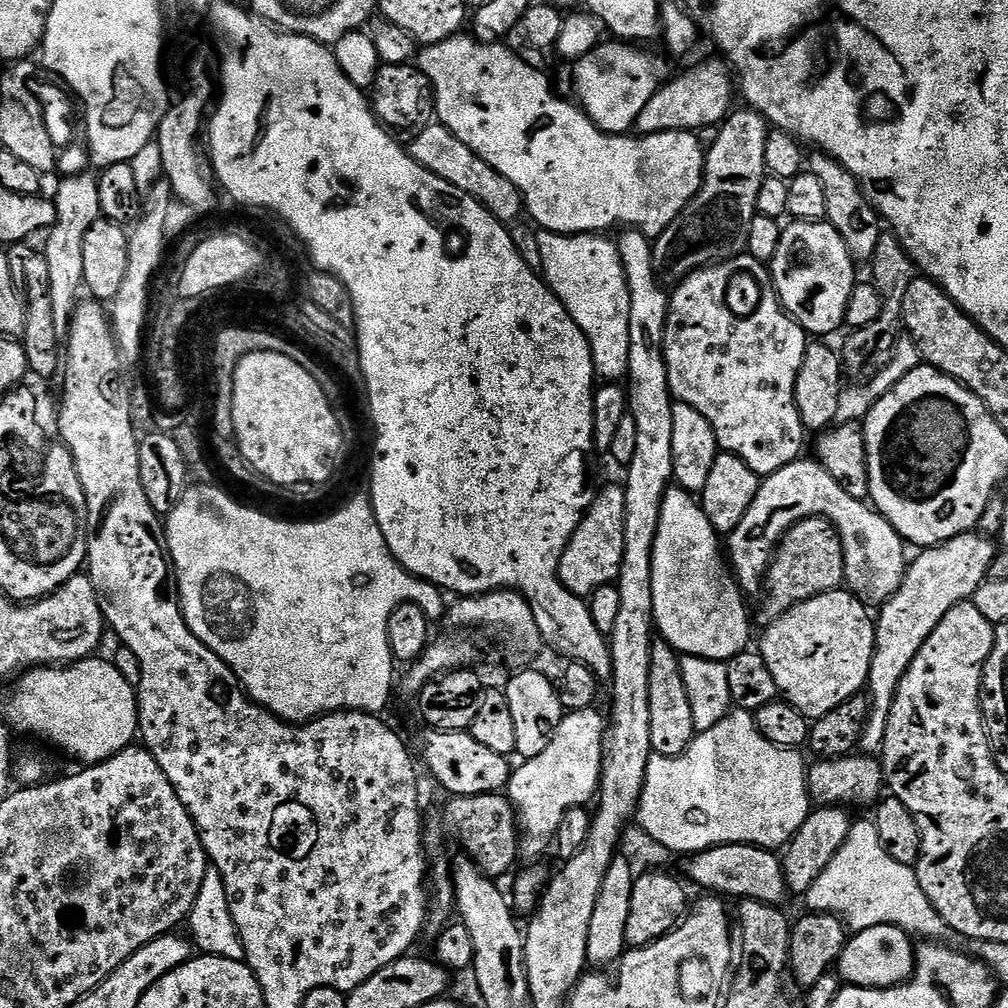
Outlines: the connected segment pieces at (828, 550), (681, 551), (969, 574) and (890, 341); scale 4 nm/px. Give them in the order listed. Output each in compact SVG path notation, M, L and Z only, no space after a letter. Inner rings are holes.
M809 516L800 520L776 545L768 575L764 578L760 616L764 622L777 620L795 604L806 602L818 594L837 591L845 583L844 547L838 530L823 516Z
M679 486L669 487L662 498L652 555L652 585L655 631L678 654L727 662L749 647L752 624L744 605L746 596L726 567L721 537L700 509L699 499Z
M973 530L950 538L944 544L937 544L935 548L923 549L919 553L920 557L909 563L900 589L879 609L880 620L878 616L875 621L876 653L872 656L866 685L870 703L859 743L865 753L876 754L883 749L892 700L910 662L914 662L926 638L934 634L934 626L946 618L949 610L956 604L965 603L974 590L978 590L980 583L987 577L988 567L997 551L997 545L989 537Z
M882 234L878 238L878 246L874 246L874 254L870 261L872 276L870 283L878 290L883 300L883 308L878 319L870 322L870 326L855 329L852 337L842 347L842 363L845 373L853 376L853 381L863 382L874 379L890 362L896 349L896 343L902 335L902 302L906 298L906 290L910 282L918 279L918 269L915 262L908 257L908 252L900 245L898 237Z

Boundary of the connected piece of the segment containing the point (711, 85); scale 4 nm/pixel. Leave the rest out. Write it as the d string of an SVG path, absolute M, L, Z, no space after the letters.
M723 59L704 60L701 64L693 66L689 72L684 72L681 76L676 76L672 81L665 83L646 102L646 110L638 114L634 128L637 133L652 136L656 132L682 132L685 130L697 130L711 124L720 124L733 111L732 105L732 88L734 92L734 72Z

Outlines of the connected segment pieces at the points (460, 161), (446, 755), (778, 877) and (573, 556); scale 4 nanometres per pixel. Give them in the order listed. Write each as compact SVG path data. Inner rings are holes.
M433 122L428 127L421 128L411 137L411 140L411 154L419 164L426 166L426 170L430 170L434 174L438 174L438 178L450 182L450 186L458 186L458 190L470 194L479 204L487 206L490 214L497 216L501 222L509 222L508 220L516 222L521 219L526 205L520 190L508 178L502 178L502 174L498 174L498 170L494 170L494 166L490 166L485 160L478 158L478 154L474 154L474 150L470 150L470 146L461 142L443 124Z
M425 731L424 736L424 764L432 771L432 776L448 791L449 797L477 796L487 792L500 792L507 789L508 779L514 771L509 757L482 746L467 732L438 732Z
M719 844L689 855L687 860L689 878L698 887L705 888L705 893L736 896L737 901L757 900L773 906L783 905L783 900L789 899L784 865L771 848L759 848L753 844Z
M623 483L608 484L592 497L592 505L584 511L579 526L572 531L570 542L560 559L560 581L575 596L588 598L599 587L615 585L626 542L626 494Z

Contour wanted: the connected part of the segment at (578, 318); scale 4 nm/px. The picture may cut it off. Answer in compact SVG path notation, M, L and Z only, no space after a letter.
M540 230L536 237L542 253L542 279L586 334L597 377L604 382L623 381L630 362L630 290L619 247L604 234L567 236Z

